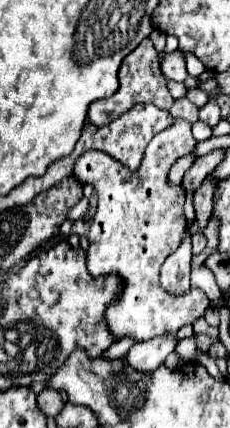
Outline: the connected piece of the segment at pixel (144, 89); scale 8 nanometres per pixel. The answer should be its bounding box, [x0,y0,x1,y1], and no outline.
[87,39,173,127]

